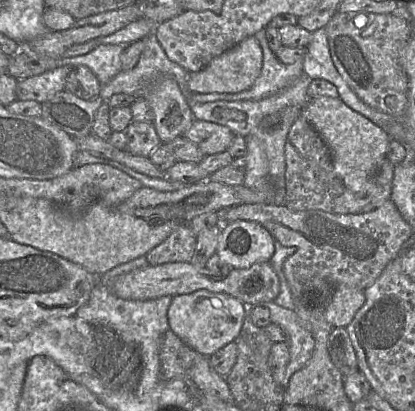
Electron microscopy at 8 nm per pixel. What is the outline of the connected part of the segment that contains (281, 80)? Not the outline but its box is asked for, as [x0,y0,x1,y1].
[191,28,304,103]

